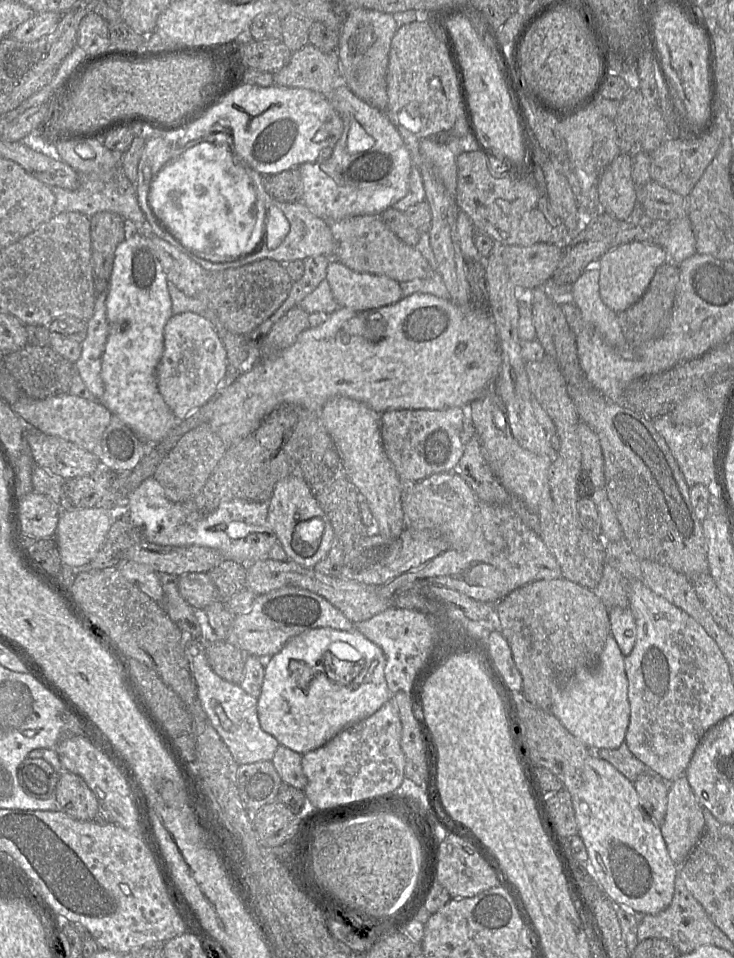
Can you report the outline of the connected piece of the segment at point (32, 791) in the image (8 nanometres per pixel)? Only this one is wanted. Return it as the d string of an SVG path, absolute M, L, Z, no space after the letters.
M26 758L18 767L18 780L30 796L48 799L55 794L60 773L43 758Z

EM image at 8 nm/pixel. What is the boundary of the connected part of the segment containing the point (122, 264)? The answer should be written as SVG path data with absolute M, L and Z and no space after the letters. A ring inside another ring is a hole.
M133 233L118 244L107 291L109 333L101 369L104 394L99 401L141 441L157 444L178 419L157 387L156 368L164 350L164 327L173 312L168 280L148 237Z

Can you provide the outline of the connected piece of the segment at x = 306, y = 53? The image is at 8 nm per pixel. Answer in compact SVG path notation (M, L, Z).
M308 43L292 53L289 62L273 73L274 84L280 87L306 88L322 95L330 95L339 84L344 84L341 77L339 58L336 52L325 53Z

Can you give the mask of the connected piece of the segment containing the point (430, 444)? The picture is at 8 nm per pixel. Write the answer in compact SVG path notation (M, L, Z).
M399 409L380 413L384 450L403 484L416 483L455 469L464 452L461 432L465 409Z

